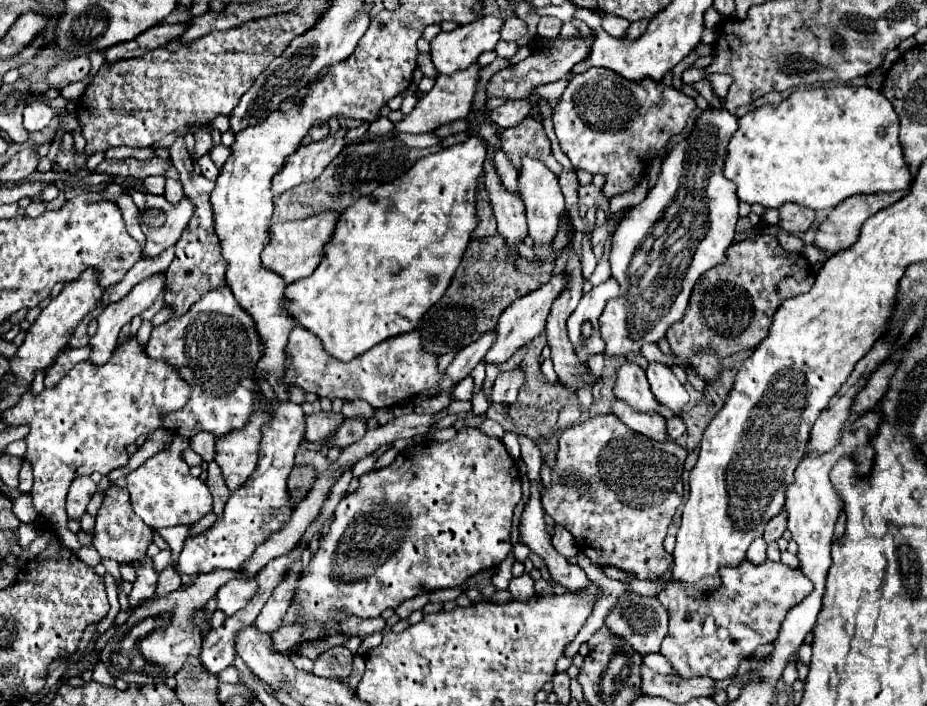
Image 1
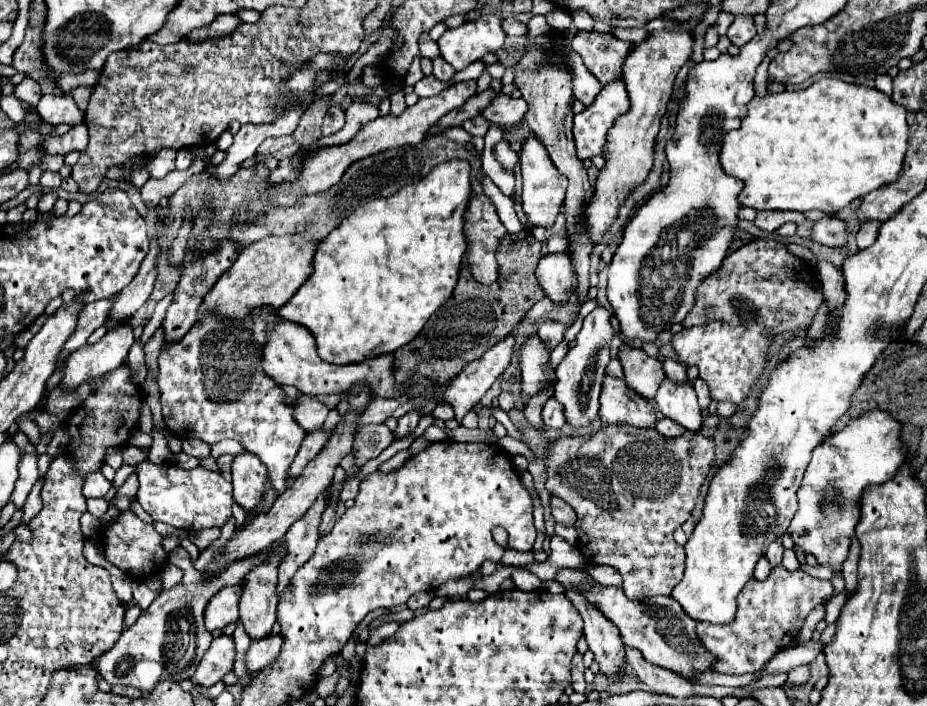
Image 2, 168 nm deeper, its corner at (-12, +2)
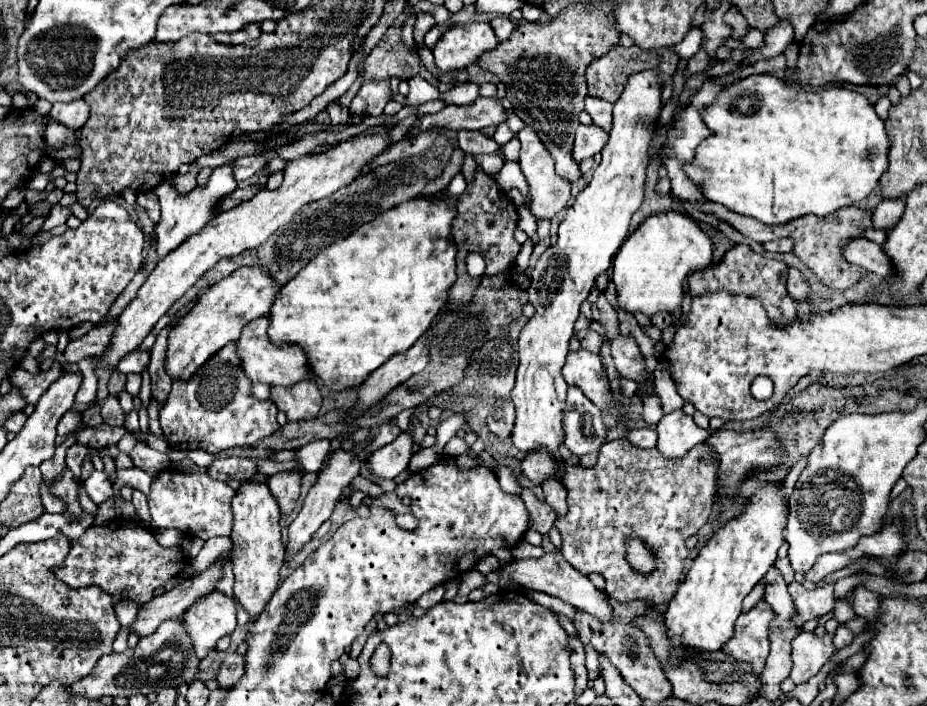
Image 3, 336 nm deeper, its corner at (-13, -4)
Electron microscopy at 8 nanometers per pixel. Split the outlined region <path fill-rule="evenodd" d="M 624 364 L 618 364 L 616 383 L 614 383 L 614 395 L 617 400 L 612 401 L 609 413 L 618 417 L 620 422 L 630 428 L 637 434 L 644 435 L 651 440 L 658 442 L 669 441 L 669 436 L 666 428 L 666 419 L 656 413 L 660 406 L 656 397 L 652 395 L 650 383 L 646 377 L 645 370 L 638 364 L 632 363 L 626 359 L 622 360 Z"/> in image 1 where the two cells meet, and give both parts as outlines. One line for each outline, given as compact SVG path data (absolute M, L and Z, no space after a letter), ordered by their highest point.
M626 359L624 364L618 364L616 383L614 383L614 395L629 407L641 411L656 411L660 406L656 397L652 395L650 383L645 370L638 364Z
M617 399L612 401L609 413L618 417L620 422L623 422L625 426L633 432L637 432L637 434L658 442L669 441L666 419L656 413L656 411L637 410Z

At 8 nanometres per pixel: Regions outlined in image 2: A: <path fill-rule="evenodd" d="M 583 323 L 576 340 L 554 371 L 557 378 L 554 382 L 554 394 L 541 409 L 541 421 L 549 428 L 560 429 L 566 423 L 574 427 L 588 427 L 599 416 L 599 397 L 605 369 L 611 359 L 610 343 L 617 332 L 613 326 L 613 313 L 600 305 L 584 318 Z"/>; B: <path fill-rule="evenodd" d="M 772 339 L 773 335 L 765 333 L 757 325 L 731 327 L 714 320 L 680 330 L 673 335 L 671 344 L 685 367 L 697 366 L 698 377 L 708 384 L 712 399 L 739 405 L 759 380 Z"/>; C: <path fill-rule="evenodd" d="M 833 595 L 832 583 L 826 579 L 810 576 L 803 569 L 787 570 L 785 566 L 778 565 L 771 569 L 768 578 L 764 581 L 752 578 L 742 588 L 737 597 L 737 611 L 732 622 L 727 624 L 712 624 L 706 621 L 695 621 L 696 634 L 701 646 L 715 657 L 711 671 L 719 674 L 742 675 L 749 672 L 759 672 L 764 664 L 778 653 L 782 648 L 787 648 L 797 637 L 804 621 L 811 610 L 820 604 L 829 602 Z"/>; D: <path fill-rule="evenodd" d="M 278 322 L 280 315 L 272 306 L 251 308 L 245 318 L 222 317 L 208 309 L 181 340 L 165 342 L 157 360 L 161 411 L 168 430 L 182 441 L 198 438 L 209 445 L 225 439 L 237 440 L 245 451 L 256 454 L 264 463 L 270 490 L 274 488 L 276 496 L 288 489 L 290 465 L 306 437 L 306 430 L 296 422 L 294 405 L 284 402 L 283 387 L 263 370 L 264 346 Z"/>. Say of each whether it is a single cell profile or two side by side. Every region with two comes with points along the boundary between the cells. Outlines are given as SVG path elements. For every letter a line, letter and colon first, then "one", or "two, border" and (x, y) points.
A: two, border (553, 395), (563, 407), (564, 419), (567, 422)
B: one
C: one
D: one

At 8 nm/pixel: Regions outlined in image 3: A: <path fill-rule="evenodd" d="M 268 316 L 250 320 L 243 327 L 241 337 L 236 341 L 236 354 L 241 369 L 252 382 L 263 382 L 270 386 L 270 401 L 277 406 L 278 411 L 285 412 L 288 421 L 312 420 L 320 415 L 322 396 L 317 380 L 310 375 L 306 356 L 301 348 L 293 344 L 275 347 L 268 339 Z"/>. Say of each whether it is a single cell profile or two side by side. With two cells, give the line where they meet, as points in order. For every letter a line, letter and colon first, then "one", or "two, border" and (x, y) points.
A: two, border (314, 380), (306, 378), (297, 380), (292, 384), (272, 385), (270, 387)

